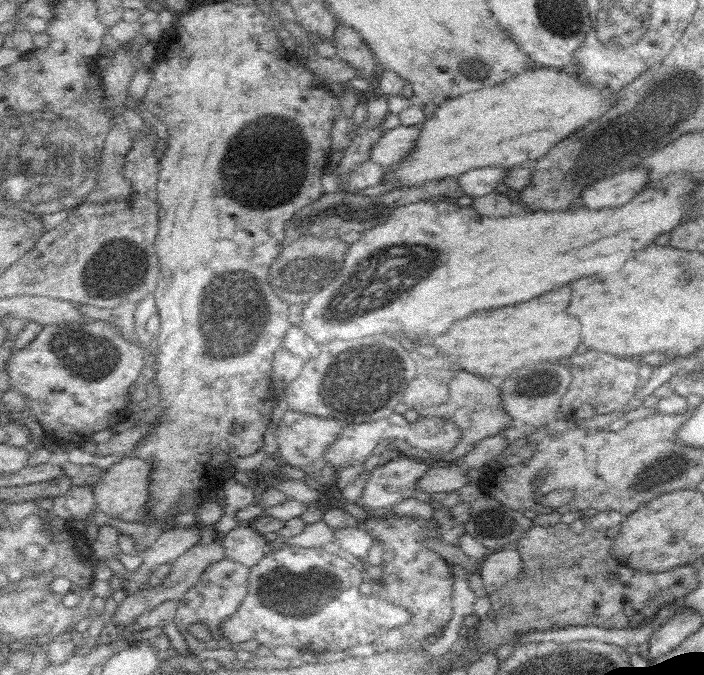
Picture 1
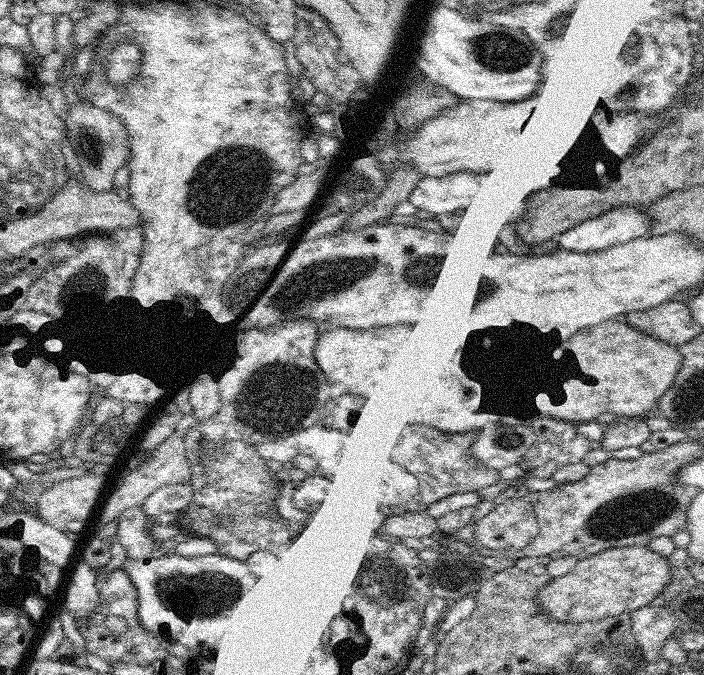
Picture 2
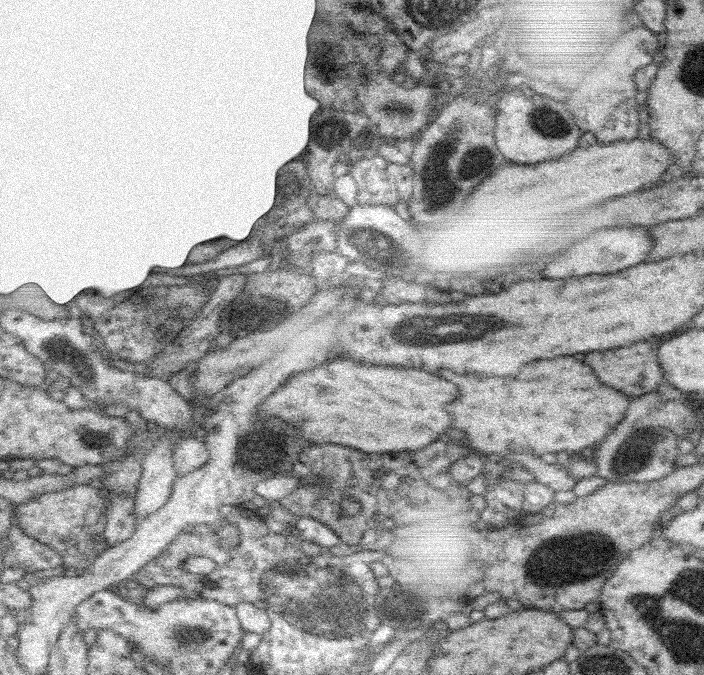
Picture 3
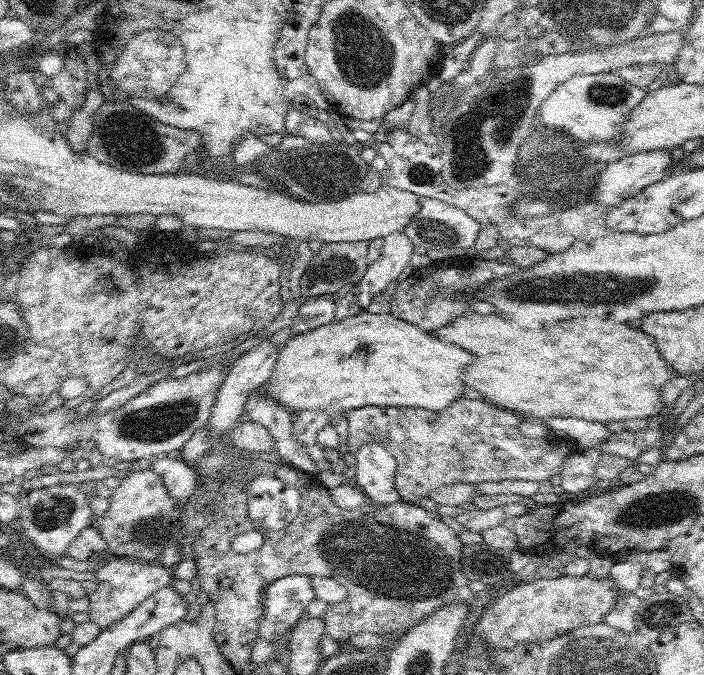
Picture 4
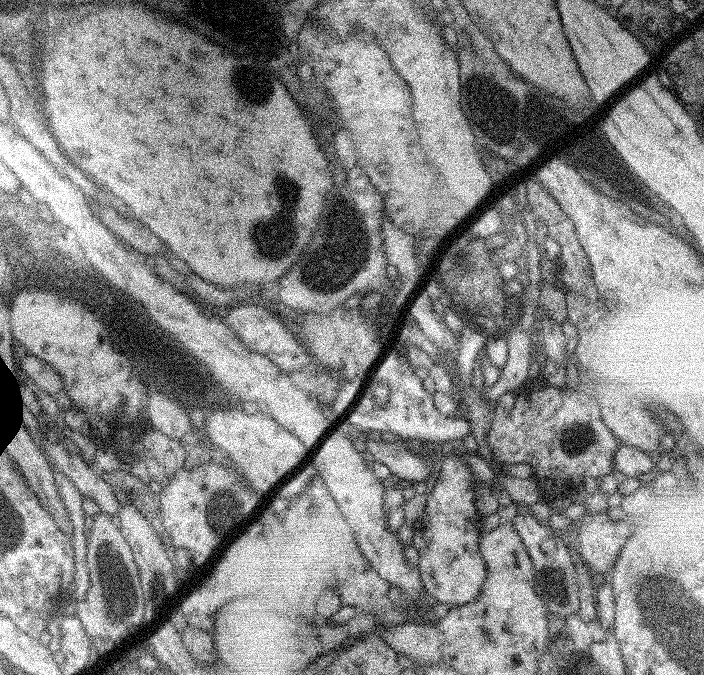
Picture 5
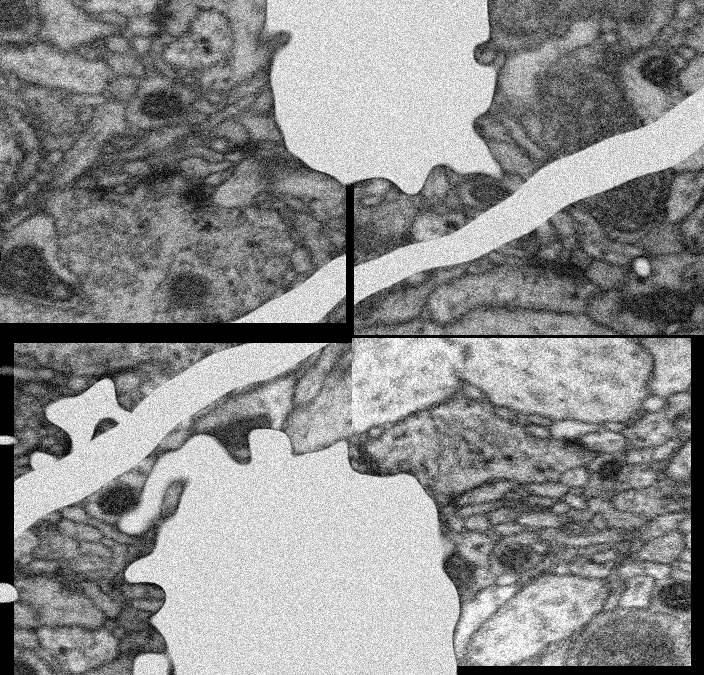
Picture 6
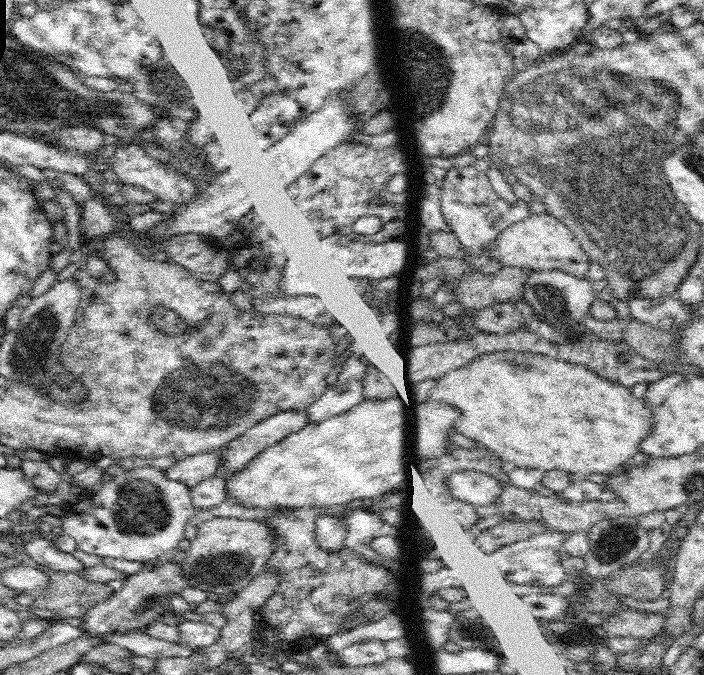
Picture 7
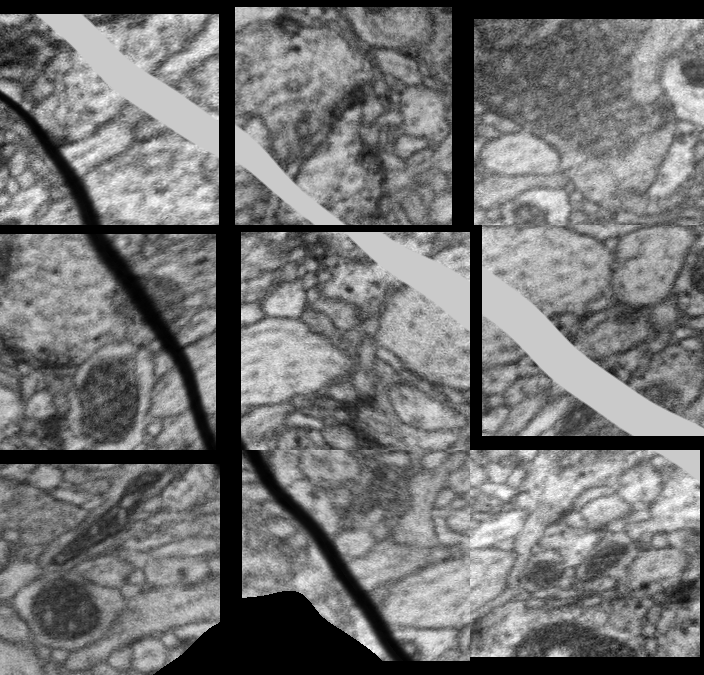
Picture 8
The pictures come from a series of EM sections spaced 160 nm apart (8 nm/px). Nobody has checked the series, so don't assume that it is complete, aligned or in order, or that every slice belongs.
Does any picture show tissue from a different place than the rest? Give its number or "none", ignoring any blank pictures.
5

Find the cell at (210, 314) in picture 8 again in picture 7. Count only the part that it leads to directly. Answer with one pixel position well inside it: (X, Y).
(268, 434)

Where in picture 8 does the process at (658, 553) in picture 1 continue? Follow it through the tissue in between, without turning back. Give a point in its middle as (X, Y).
(455, 592)

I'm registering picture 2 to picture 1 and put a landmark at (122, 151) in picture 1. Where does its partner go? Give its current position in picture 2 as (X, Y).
(77, 162)

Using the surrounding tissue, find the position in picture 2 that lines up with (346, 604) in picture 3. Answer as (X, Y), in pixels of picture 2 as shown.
(416, 582)

